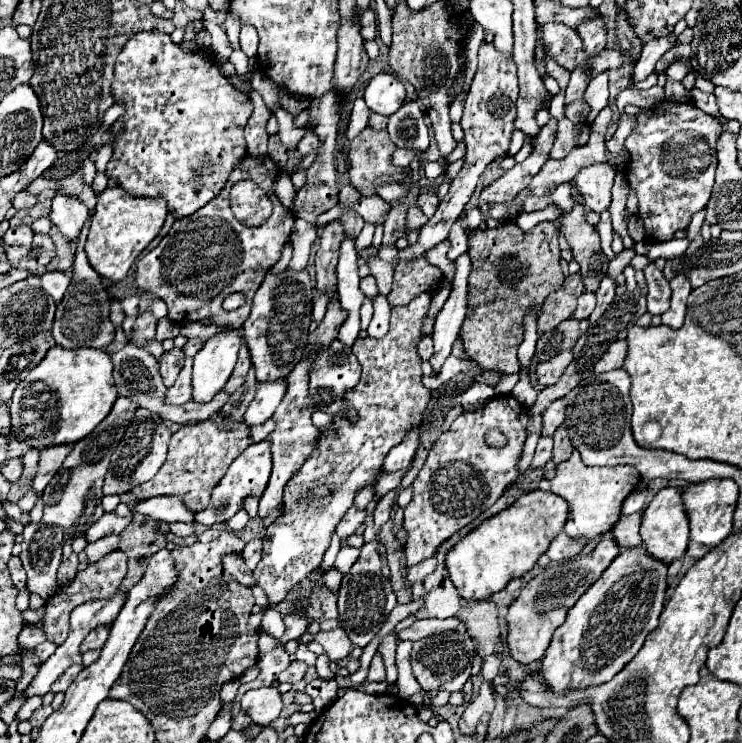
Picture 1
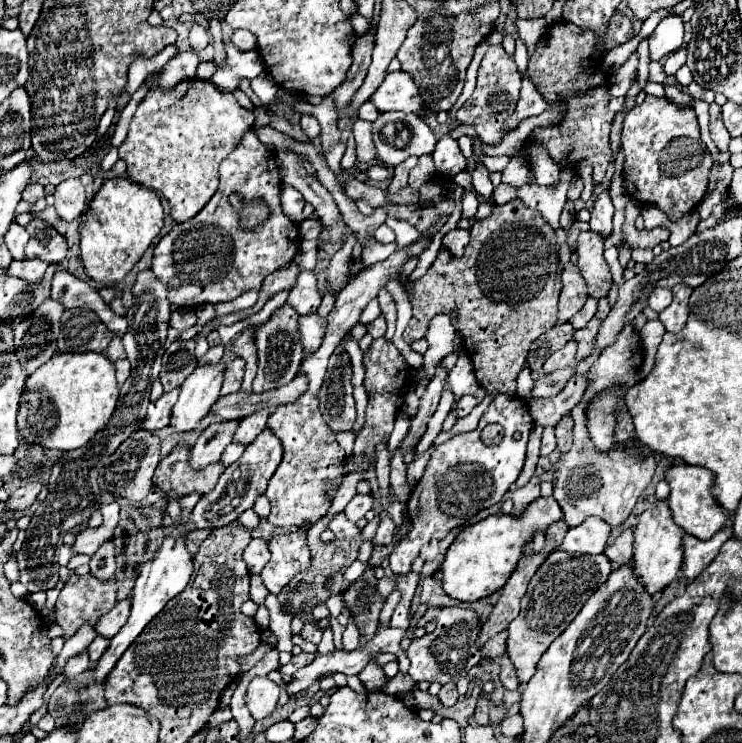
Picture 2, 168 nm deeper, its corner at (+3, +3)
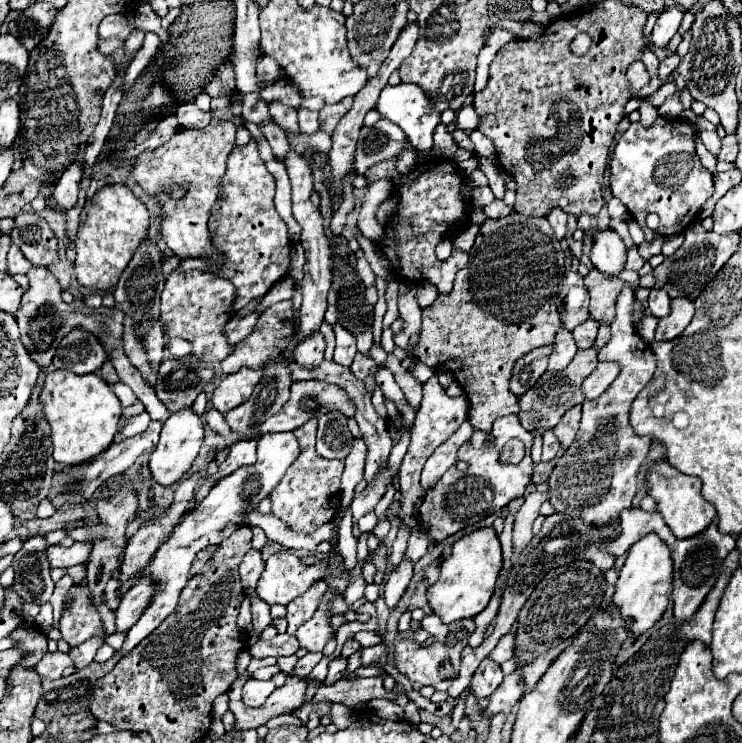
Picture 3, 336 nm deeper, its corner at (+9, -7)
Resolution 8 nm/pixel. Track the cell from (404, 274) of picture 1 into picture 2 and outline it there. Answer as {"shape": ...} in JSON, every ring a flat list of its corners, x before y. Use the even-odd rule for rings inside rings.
{"shape":[[519,203,495,205,487,219,475,221,471,227,471,241,461,259,455,259,449,251,439,251,439,257,431,269,415,283,415,291,409,297,413,305,413,319,407,325,403,339,411,345,427,335,427,325,431,317,445,313,455,315,455,327,461,333,463,351,473,363,473,371,481,387,489,395,515,395,517,375,525,365,531,343,555,327,557,323,557,301,561,293,561,263,557,257,555,231,549,227,545,217,537,211,519,211]]}

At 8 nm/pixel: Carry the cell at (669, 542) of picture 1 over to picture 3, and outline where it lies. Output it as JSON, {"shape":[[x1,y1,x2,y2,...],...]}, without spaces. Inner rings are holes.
{"shape":[[647,533,629,549,615,589,613,603,625,617,633,619,633,623,627,619,633,635,645,633,663,615,673,591,673,559,669,547,659,539,657,533]]}

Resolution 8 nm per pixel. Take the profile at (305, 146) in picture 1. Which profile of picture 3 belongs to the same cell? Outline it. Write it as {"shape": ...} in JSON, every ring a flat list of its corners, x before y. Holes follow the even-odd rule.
{"shape":[[301,109,301,111,299,111,299,133,311,135,311,133,319,131,319,121,317,121,317,117,319,117,319,113]]}

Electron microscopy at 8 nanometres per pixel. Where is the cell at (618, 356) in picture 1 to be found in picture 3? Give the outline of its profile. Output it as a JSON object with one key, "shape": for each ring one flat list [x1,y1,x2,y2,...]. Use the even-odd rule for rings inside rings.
{"shape":[[625,283,617,297,615,319,609,325,611,339,599,351,599,361,619,363,621,371,601,397,583,401,583,417,577,437,571,447,559,457,549,477,549,501,555,507,555,513,579,517,587,525,613,525,613,539,621,535,621,511,633,507,631,503,637,493,637,473,651,445,651,439,639,439,637,435,633,435,633,429,629,425,629,407,655,373,655,357,649,345,635,331,633,307,635,293,633,287]]}

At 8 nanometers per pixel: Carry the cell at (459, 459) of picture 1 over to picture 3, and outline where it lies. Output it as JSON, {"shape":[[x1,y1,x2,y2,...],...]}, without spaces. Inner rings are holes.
{"shape":[[505,415,495,419,489,433,475,431,473,437,459,447,459,461,465,461,469,467,465,471,459,471,457,467,451,467,445,471,445,475,425,493,421,507,419,507,419,527,429,535,433,543,443,543,449,535,457,533,459,529,473,525,481,519,485,519,491,513,501,511,511,499,521,497,525,493,525,487,531,481,533,473,533,461,531,461,531,445,533,445,533,433,523,429,517,415],[491,437,495,439,495,449,487,451,483,449,483,441],[509,439,521,439,525,443,525,457,517,465,505,465,499,461,499,453,503,445]]}

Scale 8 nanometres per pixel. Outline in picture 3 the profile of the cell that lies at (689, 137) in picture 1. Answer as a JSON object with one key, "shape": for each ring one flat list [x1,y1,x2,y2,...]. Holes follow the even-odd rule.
{"shape":[[657,117,649,127,643,127,641,121,631,123,617,141,609,167,611,191,639,223,645,233,645,241,651,241,655,233,683,233,697,217,703,203,713,195,713,173,699,163,695,155,693,129,681,121,665,121,663,117],[649,213,657,213,661,219,655,231,645,225,645,217]]}

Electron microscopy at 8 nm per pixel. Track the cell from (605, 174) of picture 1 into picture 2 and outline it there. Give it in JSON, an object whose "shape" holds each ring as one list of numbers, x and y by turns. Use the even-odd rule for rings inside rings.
{"shape":[[601,193,595,201,595,207,591,211,591,221,589,221,589,229,593,233,599,233,603,239,607,235,611,235,613,231,613,203,611,203,611,197,609,193]]}

